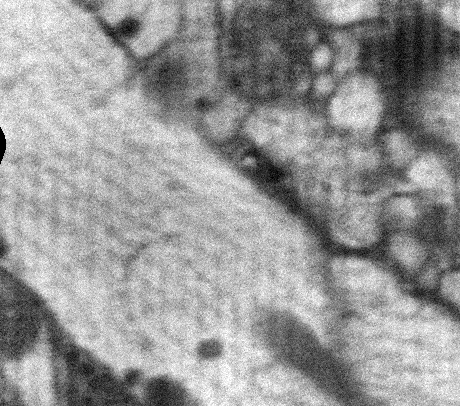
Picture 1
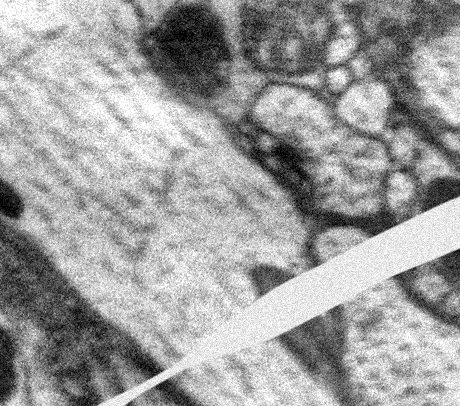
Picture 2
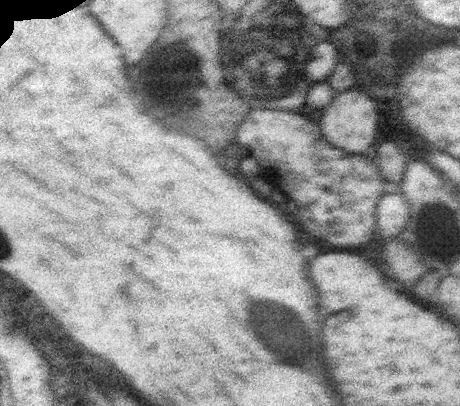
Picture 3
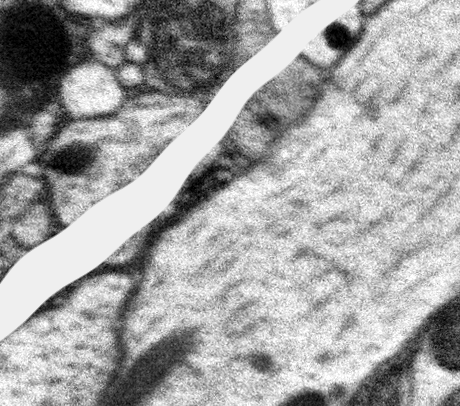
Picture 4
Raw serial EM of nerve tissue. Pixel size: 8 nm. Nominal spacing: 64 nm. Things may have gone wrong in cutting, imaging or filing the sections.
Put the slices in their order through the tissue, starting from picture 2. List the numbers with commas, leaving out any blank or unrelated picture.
2, 3, 1, 4

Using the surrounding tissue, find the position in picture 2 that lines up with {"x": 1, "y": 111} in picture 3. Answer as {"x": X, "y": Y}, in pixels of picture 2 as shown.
{"x": 19, "y": 70}

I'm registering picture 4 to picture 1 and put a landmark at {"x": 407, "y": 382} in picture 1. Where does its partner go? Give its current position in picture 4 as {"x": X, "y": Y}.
{"x": 62, "y": 392}

